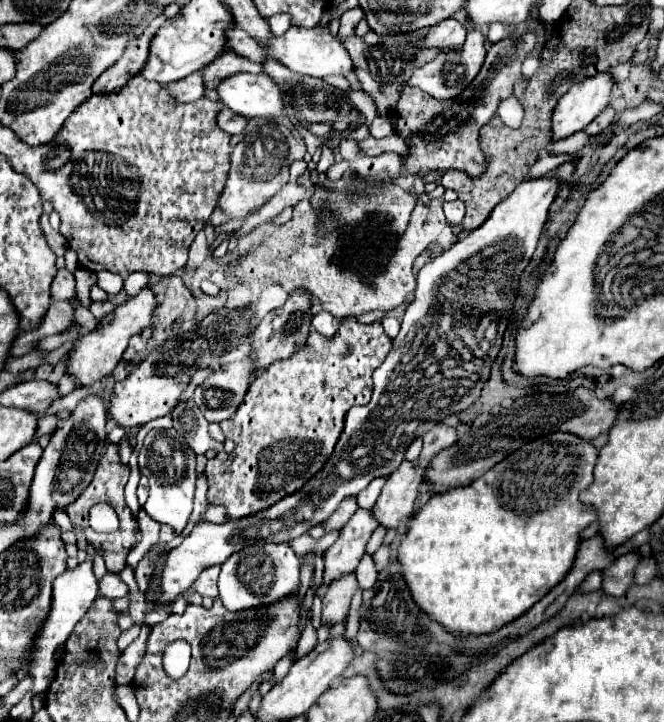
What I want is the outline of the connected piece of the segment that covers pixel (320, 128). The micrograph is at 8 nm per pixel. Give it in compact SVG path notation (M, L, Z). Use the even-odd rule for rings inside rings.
M267 63L267 65L263 65L263 71L269 73L275 83L279 83L283 103L285 103L285 115L297 129L297 135L301 135L305 139L309 153L315 153L323 145L335 147L335 145L339 145L341 139L361 141L361 139L369 137L367 125L377 117L377 105L367 93L341 91L337 87L323 83L321 79L297 75L289 69L281 67L281 63Z

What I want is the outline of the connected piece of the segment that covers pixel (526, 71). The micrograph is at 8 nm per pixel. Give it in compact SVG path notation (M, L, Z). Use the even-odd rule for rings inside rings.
M529 56L522 64L522 73L526 78L531 78L535 71L539 68L540 65L540 57L536 56Z

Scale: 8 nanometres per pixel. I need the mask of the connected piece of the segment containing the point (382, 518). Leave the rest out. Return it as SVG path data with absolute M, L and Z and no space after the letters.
M403 461L387 483L373 507L373 517L385 529L397 529L399 523L413 513L413 503L423 487L423 477L417 475L417 463Z

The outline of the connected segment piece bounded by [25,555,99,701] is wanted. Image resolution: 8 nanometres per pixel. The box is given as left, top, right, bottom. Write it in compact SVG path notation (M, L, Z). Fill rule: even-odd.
M87 555L87 559L83 563L79 563L73 571L65 571L61 573L55 581L53 581L53 593L51 593L51 611L45 617L45 621L41 623L41 629L37 631L33 645L31 645L31 653L27 657L25 663L25 671L27 675L33 677L33 685L31 691L25 695L25 699L33 699L37 693L43 693L49 689L51 681L55 679L55 661L53 661L53 653L59 645L65 643L65 639L73 633L75 625L83 619L83 615L89 611L89 607L93 605L93 601L97 599L97 579L93 575L93 557Z

